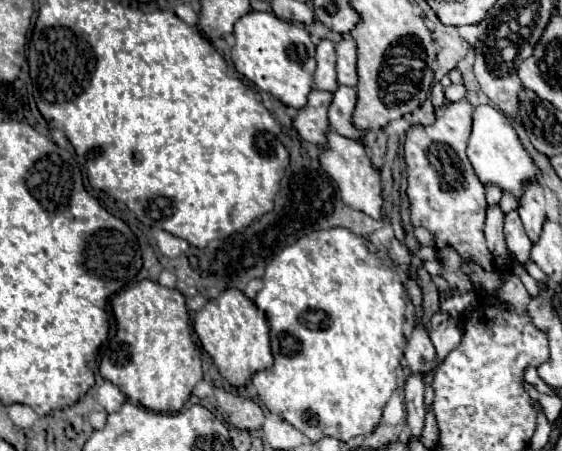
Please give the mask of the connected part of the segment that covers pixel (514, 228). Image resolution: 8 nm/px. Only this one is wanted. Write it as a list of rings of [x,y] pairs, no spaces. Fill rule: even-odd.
[[[509,212],[505,216],[505,240],[507,240],[507,248],[509,252],[515,256],[515,260],[519,264],[529,260],[529,252],[531,252],[531,240],[527,238],[523,226],[521,226],[521,218],[517,212]]]

